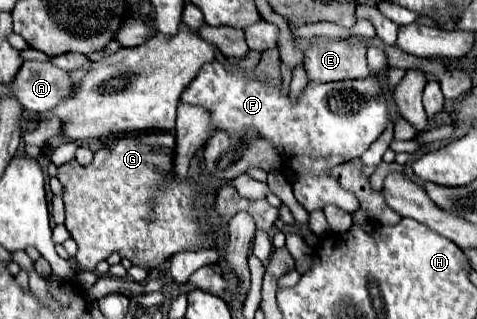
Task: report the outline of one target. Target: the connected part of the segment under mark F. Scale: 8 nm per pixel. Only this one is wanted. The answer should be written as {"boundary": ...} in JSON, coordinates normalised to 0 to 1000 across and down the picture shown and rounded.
{"boundary":[[[457,191],[419,216],[411,254],[403,254],[394,279],[386,279],[377,317],[440,342],[453,404],[507,417],[512,398],[537,398],[541,417],[570,442],[591,480],[595,524],[621,530],[625,561],[612,574],[612,586],[625,636],[646,668],[675,661],[683,643],[704,643],[725,668],[755,655],[746,611],[713,586],[688,549],[688,530],[755,492],[822,379],[818,335],[809,323],[792,241],[704,260],[646,260],[625,317],[608,323],[604,304],[587,298],[587,279],[486,229]]]}

